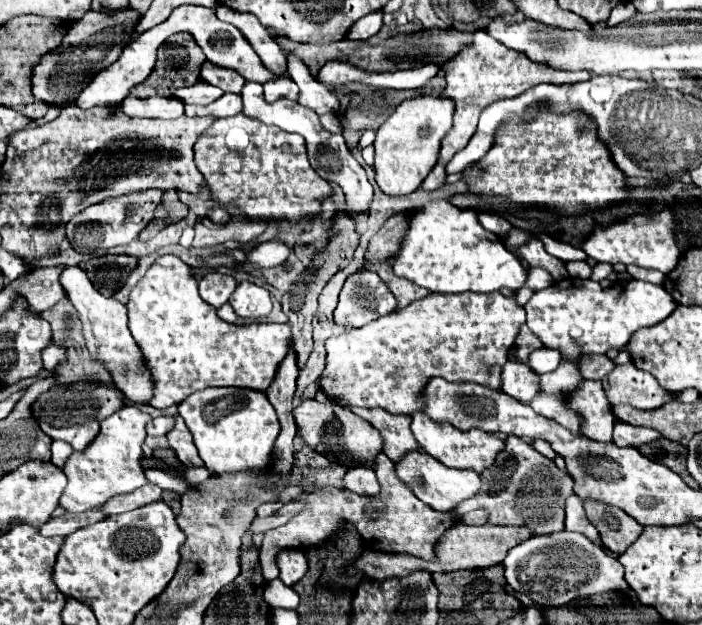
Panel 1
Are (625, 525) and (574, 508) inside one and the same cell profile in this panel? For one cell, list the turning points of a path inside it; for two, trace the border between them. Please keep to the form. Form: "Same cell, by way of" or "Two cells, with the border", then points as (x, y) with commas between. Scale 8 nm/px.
Two cells, with the border (583, 501), (584, 510), (586, 516), (588, 517), (588, 520), (596, 527), (596, 530), (598, 530), (598, 532), (600, 533), (601, 544)

